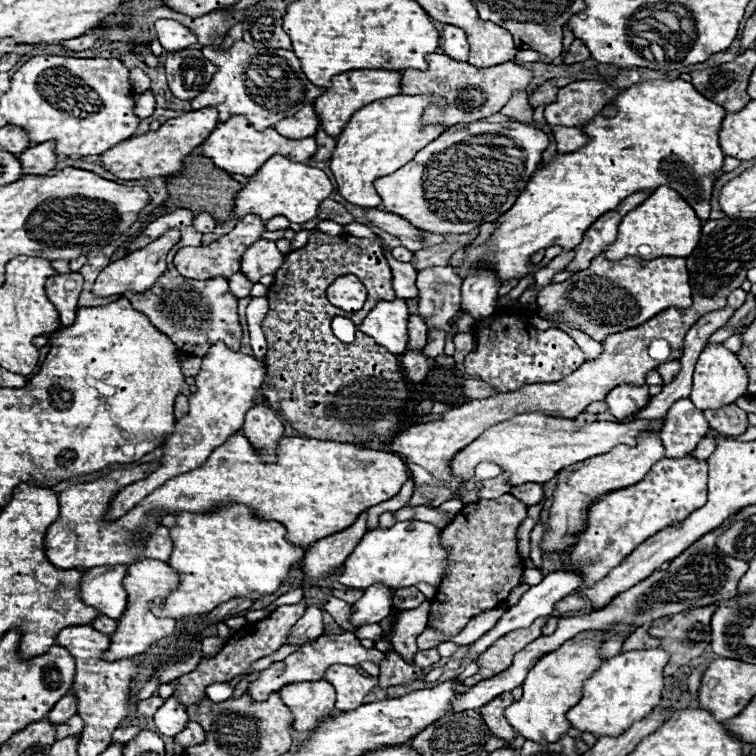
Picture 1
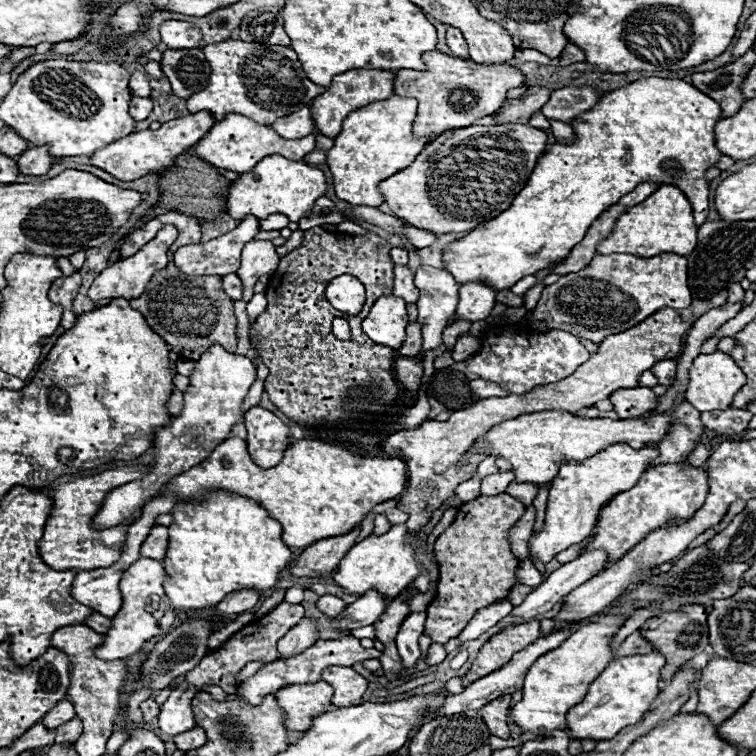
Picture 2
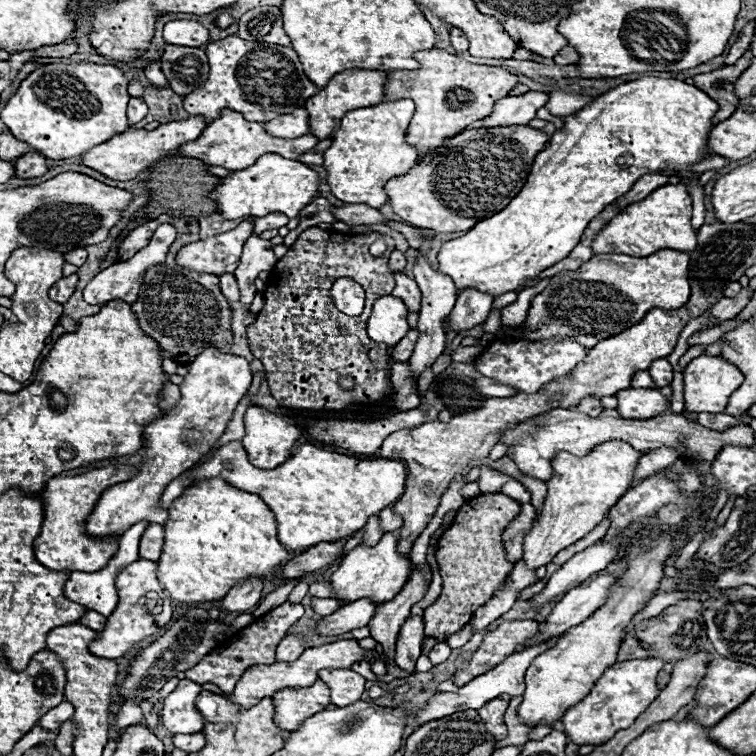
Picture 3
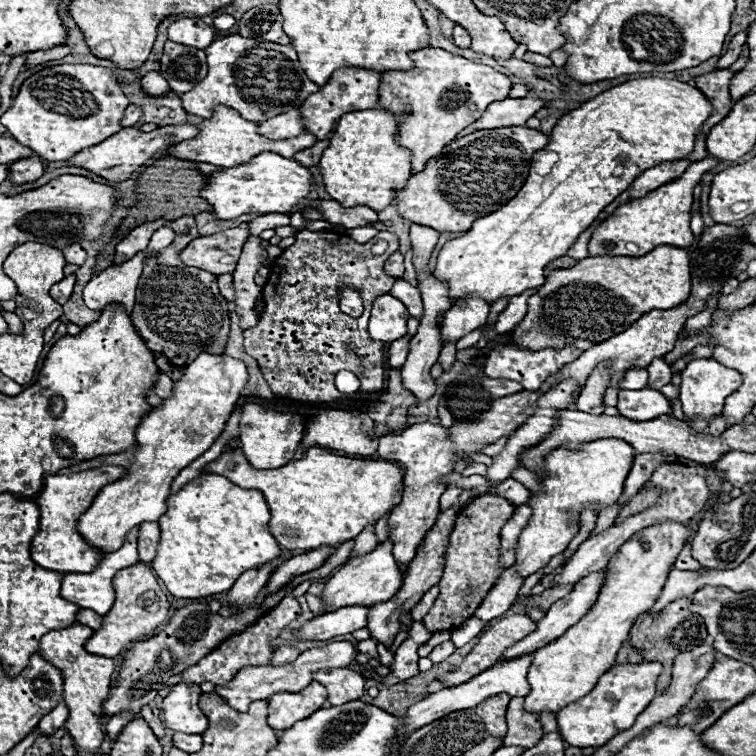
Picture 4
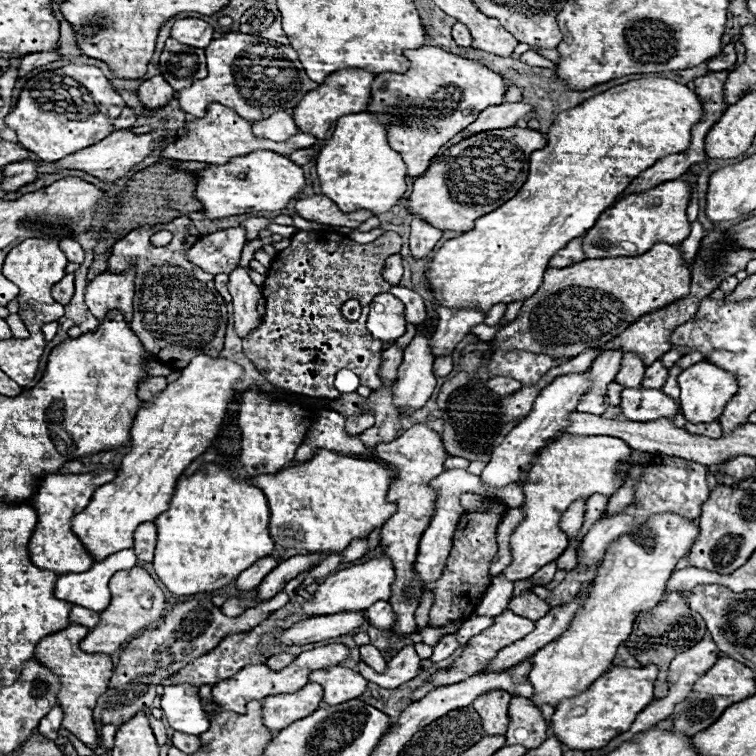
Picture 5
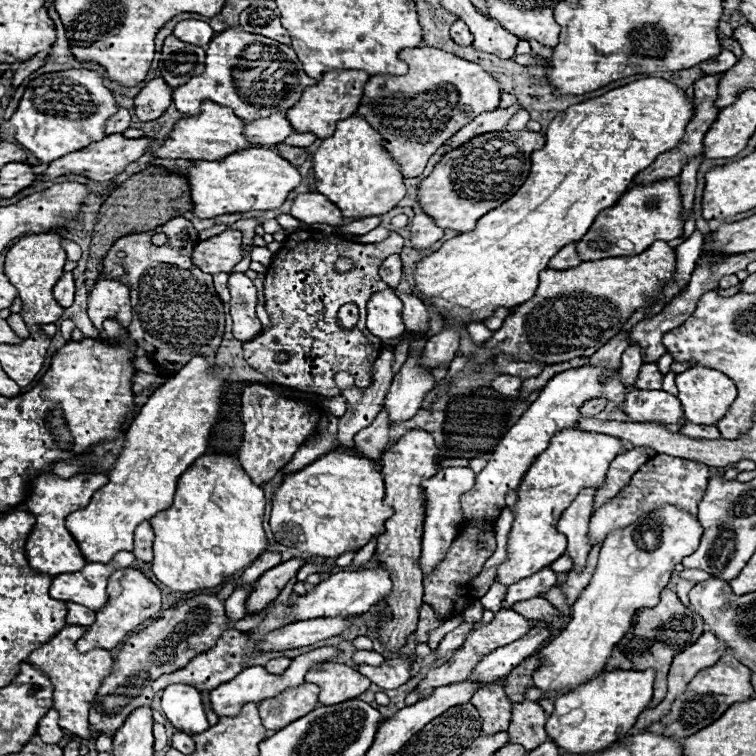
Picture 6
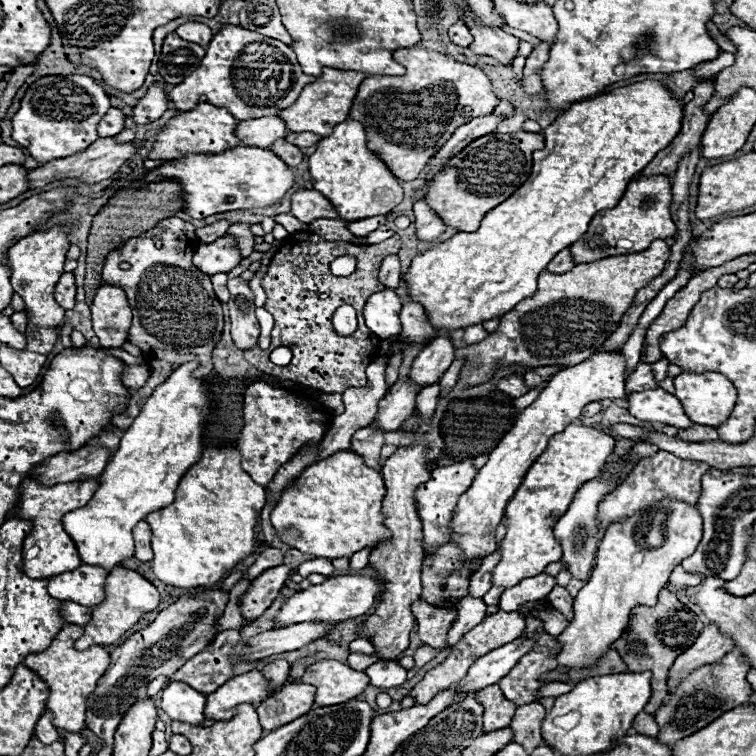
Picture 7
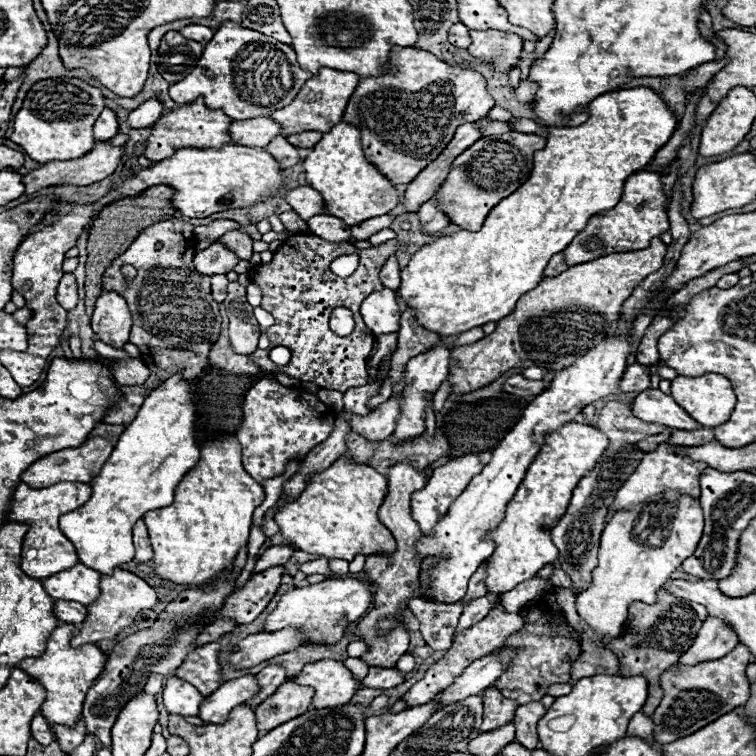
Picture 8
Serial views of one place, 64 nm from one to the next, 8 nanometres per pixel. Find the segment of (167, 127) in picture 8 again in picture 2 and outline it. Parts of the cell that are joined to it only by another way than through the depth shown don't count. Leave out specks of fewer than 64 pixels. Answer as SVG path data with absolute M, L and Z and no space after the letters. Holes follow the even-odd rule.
M228 114L222 122L216 122L212 126L212 130L194 148L190 148L190 154L196 154L196 156L204 158L206 162L210 162L216 168L224 168L224 170L244 174L244 172L252 170L268 154L282 154L290 160L300 162L308 152L314 152L314 144L316 144L314 134L298 138L298 140L286 140L286 138L280 138L268 126L258 126L258 124L254 124L252 120L248 120L240 114Z

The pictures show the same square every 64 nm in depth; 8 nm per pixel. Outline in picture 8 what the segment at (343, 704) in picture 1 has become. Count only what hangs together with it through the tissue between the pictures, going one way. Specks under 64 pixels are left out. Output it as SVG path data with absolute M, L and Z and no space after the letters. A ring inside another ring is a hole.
M318 660L306 664L304 670L294 676L296 684L312 686L316 690L312 698L312 708L332 708L332 704L348 704L356 690L362 686L342 662Z

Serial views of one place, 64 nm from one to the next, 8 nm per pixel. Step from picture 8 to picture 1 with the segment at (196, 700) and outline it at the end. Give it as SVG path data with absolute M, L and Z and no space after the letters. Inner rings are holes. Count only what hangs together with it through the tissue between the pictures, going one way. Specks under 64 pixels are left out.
M170 696L154 714L154 724L158 726L160 734L164 736L176 736L178 732L184 730L184 726L188 724L188 714L186 714L186 706L176 702L174 696Z

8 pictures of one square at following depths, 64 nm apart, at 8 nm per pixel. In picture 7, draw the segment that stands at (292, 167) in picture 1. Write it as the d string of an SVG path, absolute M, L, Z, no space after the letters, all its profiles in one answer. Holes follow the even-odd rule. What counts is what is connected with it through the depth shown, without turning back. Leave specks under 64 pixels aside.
M240 146L240 148L232 148L230 152L224 152L224 154L214 154L214 156L182 156L182 158L176 158L176 160L172 160L170 164L162 164L162 166L158 166L158 168L154 168L154 170L150 170L144 178L142 178L142 184L144 184L144 180L148 180L148 182L158 182L158 180L176 180L176 182L180 182L182 186L184 186L184 192L186 192L186 212L192 216L192 218L208 218L208 216L214 216L214 214L220 214L220 212L230 212L230 210L250 210L250 208L268 208L268 206L272 206L272 204L278 204L282 198L284 198L284 194L294 186L294 182L296 182L296 178L294 178L294 172L290 170L290 166L288 164L284 164L284 160L280 160L272 150L264 150L264 148L256 148L256 146Z

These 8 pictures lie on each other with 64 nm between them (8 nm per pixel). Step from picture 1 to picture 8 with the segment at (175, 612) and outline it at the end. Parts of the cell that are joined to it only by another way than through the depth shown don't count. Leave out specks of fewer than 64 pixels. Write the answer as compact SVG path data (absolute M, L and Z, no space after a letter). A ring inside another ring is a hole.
M226 436L204 442L198 464L176 486L174 502L142 518L154 546L156 576L180 586L204 584L218 578L234 562L240 548L248 546L252 514L262 502L264 488L242 468L238 440Z

